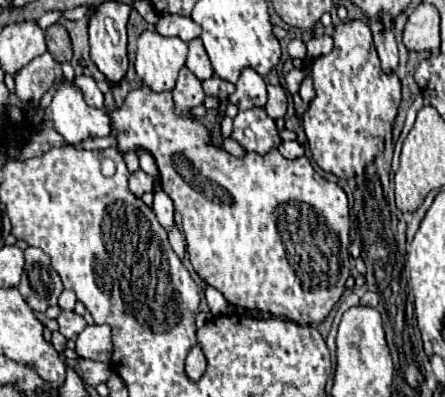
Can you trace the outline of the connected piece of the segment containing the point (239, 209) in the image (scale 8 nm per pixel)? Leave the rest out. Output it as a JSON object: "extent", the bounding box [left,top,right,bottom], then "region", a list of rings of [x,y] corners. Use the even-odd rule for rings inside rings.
{"extent":[110,86,350,326],"region":[[[140,86],[126,96],[122,108],[110,112],[110,118],[120,152],[144,148],[156,158],[162,188],[182,214],[190,262],[206,284],[220,290],[234,306],[286,316],[302,326],[318,324],[328,316],[350,276],[350,207],[344,190],[336,182],[330,186],[326,178],[314,172],[306,156],[288,160],[278,148],[272,148],[266,156],[248,152],[244,158],[234,158],[210,144],[204,124],[174,112],[170,92],[152,92],[148,86]]]}

